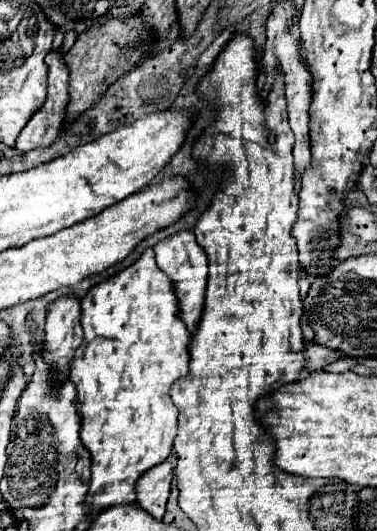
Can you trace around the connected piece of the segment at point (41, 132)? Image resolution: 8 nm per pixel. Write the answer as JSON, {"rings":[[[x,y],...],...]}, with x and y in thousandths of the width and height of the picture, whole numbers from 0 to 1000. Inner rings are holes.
{"rings":[[[141,94],[119,109],[125,117],[125,185],[109,207],[93,207],[88,222],[61,237],[45,279],[72,286],[82,279],[130,275],[172,226],[172,203],[183,196],[183,124],[172,124],[172,102]]]}

